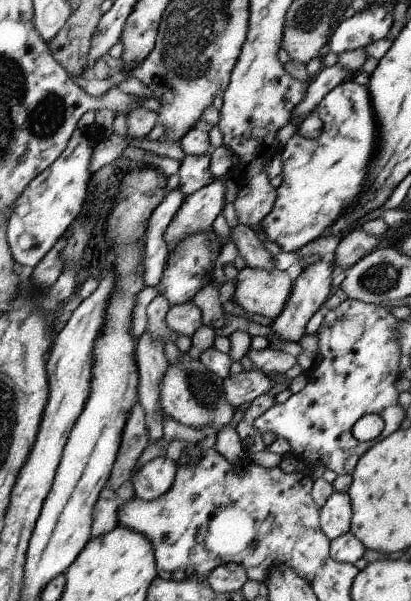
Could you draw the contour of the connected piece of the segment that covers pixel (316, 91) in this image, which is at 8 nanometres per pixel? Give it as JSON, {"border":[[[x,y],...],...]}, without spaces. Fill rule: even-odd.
{"border":[[[338,63],[330,68],[321,69],[312,78],[310,85],[306,87],[303,99],[293,108],[290,121],[302,116],[305,117],[315,110],[323,97],[336,85],[339,85],[347,75],[346,70],[339,66]]]}

